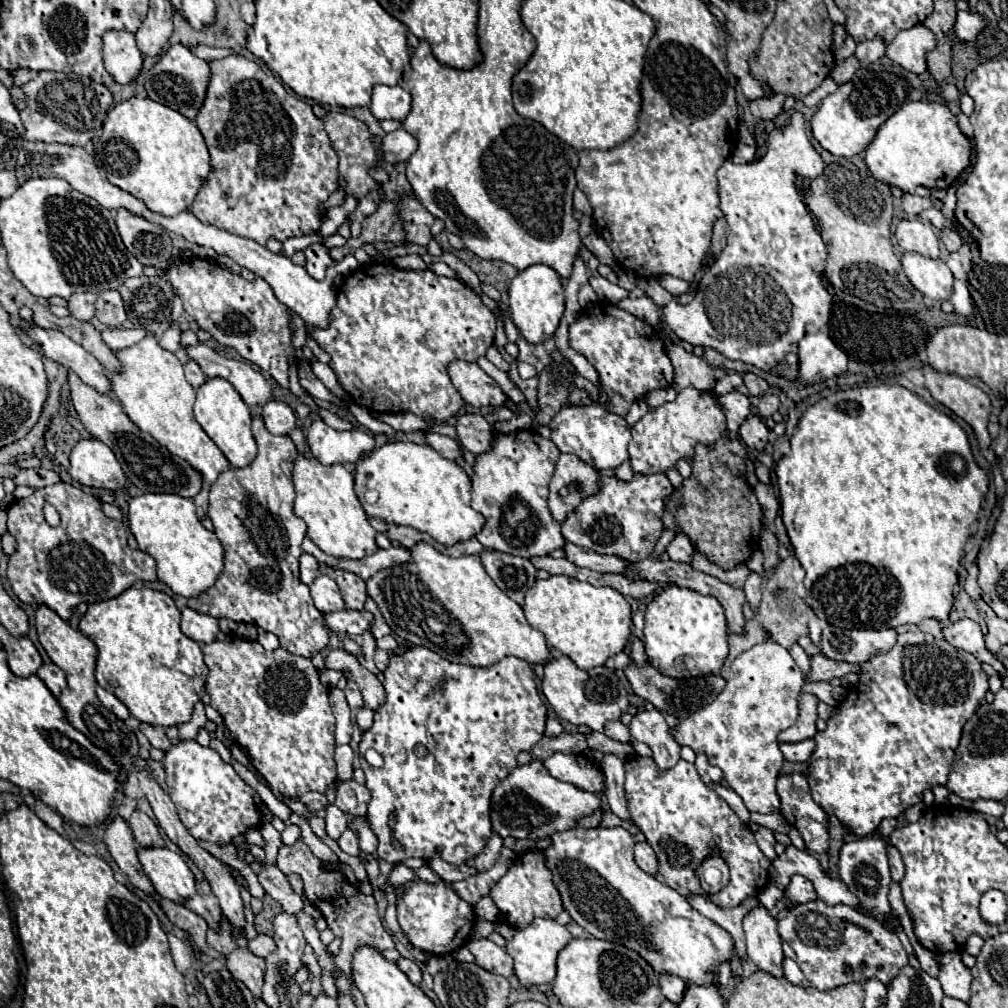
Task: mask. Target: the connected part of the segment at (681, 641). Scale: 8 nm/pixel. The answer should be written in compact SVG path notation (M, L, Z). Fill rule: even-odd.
M669 586L655 594L645 608L645 654L661 674L683 680L709 674L721 674L729 654L727 622L721 602L715 596L703 596L689 588Z

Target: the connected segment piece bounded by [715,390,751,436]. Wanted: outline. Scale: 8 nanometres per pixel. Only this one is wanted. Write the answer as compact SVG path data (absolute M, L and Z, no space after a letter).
M729 392L729 394L715 394L717 404L721 406L725 418L727 418L727 426L731 436L737 436L737 430L741 426L741 422L749 416L749 400L747 396L739 394L739 392Z

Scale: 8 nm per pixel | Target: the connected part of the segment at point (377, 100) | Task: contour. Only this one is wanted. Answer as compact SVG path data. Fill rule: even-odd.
M373 86L373 102L369 106L377 120L397 120L403 122L411 112L412 98L401 86Z

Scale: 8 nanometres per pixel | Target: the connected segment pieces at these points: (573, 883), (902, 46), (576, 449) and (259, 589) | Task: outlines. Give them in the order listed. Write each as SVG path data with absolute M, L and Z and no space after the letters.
M571 828L565 832L555 832L549 836L551 844L543 850L545 866L553 876L553 884L561 896L565 912L583 926L591 936L599 940L609 940L635 950L643 960L647 960L655 972L669 972L685 982L711 984L721 962L729 960L735 952L735 942L729 932L701 916L689 906L689 902L667 884L657 882L647 876L633 860L633 836L625 828Z
M919 24L909 30L901 30L897 38L893 40L893 44L887 46L885 56L913 74L925 74L927 72L925 56L935 46L936 40L933 32L927 30L923 24Z
M565 406L553 416L549 428L551 428L551 440L561 452L575 454L579 460L593 466L595 470L615 470L623 460L629 458L627 444L631 440L631 430L625 418L605 412L605 408L601 406L589 406L589 408Z
M259 414L253 416L253 438L257 442L257 458L245 468L229 468L221 472L217 482L209 492L209 518L215 526L215 534L223 546L225 566L215 584L201 592L197 598L189 598L189 608L197 612L209 612L215 618L227 616L237 622L255 624L267 632L273 632L281 648L291 654L311 658L315 652L323 650L329 644L329 630L321 624L321 612L313 606L309 588L299 580L299 556L301 542L305 538L305 522L293 514L293 484L291 470L293 460L297 458L297 448L289 436L273 436Z

